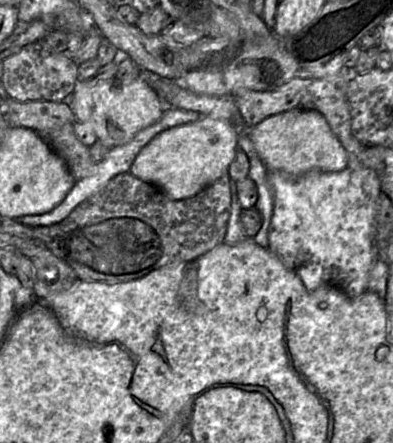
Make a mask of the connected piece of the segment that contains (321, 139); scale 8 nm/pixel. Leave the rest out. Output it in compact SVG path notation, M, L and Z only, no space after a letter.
M292 109L271 116L251 126L247 136L267 171L300 176L310 171L341 171L348 167L348 155L330 129L326 119L316 110Z

